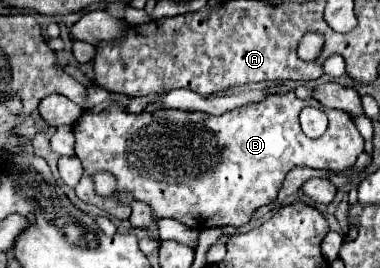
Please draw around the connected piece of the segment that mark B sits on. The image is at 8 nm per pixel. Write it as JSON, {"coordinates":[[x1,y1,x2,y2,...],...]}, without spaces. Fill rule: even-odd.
{"coordinates":[[295,92,283,96,265,96,261,102,247,104,237,110,229,110,221,116,209,116,205,112,185,112,185,110,145,110,141,114,127,112,125,104,111,102,103,112,85,110,77,122,71,126,75,136,75,156,83,164,81,182,75,186,77,198,93,204,115,218,127,220,131,216,131,206,121,206,117,194,103,198,95,192,93,176,97,172,109,172,117,180,117,192,129,190,135,200,151,206,155,218,173,218,189,228,205,230,205,226,235,226,241,228,249,224,251,216,271,202,275,202,283,178,295,166,307,166,315,170,343,172,351,168,361,154,361,134,355,128,351,116,343,110,325,108,313,98,301,100],[305,106,323,110,329,116,329,128,321,138,307,138,299,126,299,112]]}

